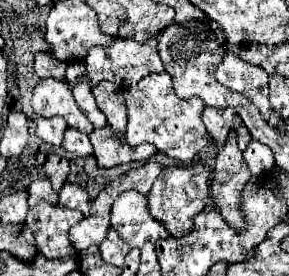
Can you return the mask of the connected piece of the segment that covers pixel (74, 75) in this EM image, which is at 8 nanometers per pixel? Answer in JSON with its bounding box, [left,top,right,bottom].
[67,63,85,83]

